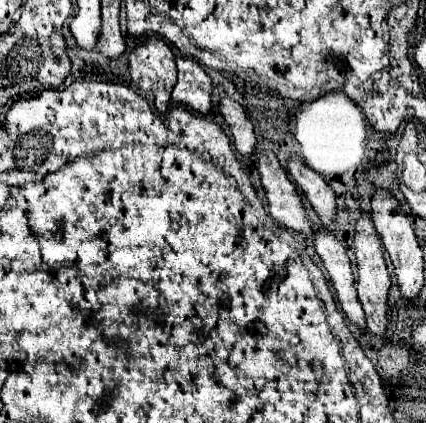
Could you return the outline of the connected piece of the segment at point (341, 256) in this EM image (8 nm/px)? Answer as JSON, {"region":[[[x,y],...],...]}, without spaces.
{"region":[[[325,228],[313,230],[311,240],[313,240],[315,252],[321,256],[323,266],[325,266],[325,270],[327,270],[327,274],[337,290],[337,298],[341,302],[343,312],[349,316],[351,322],[365,328],[365,316],[363,316],[363,308],[361,308],[359,298],[357,298],[355,278],[353,278],[347,250],[335,238],[335,234],[331,230],[325,230]]]}

